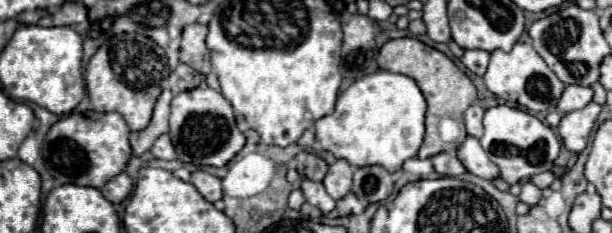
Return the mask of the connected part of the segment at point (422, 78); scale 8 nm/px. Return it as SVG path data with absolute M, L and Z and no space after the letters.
M391 39L379 49L377 63L381 69L391 73L403 73L419 85L425 101L427 101L427 117L425 117L425 139L417 153L417 159L427 159L443 151L453 151L466 139L467 132L464 126L464 112L469 105L477 101L477 91L469 77L441 51L415 41L397 41Z

